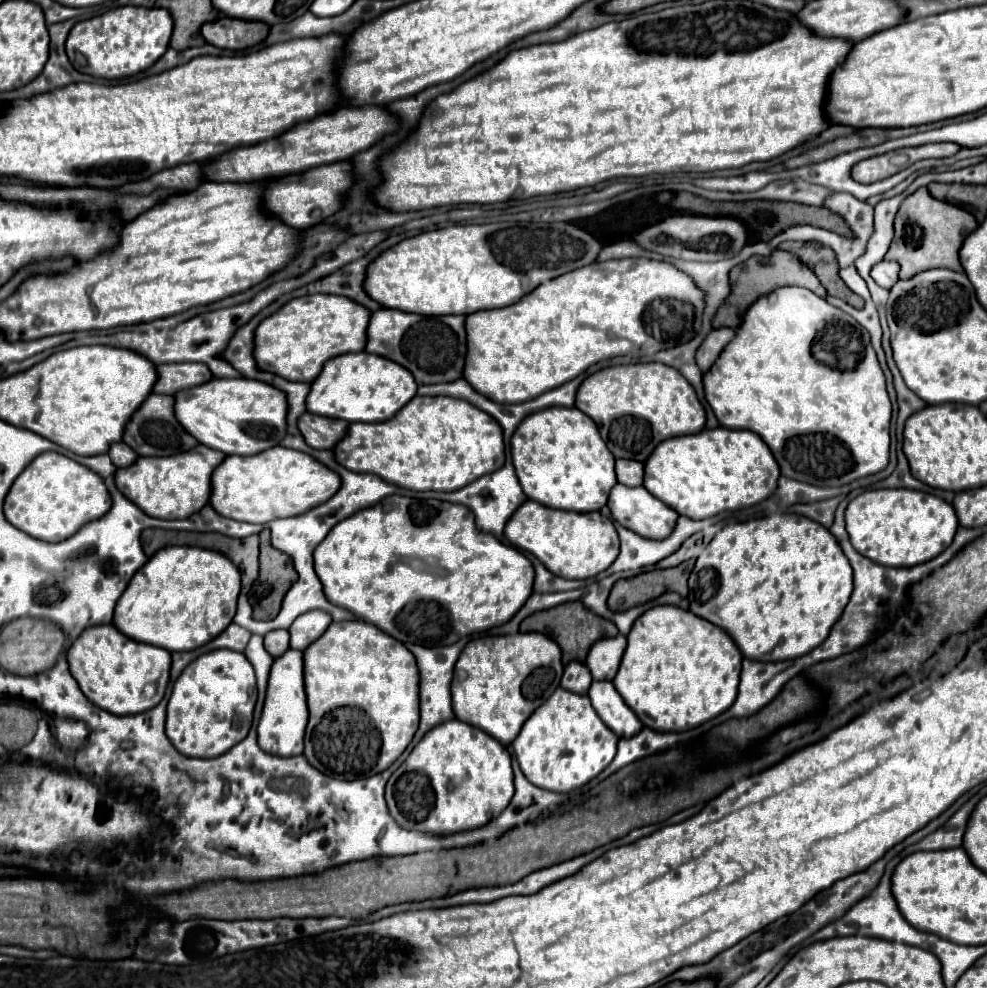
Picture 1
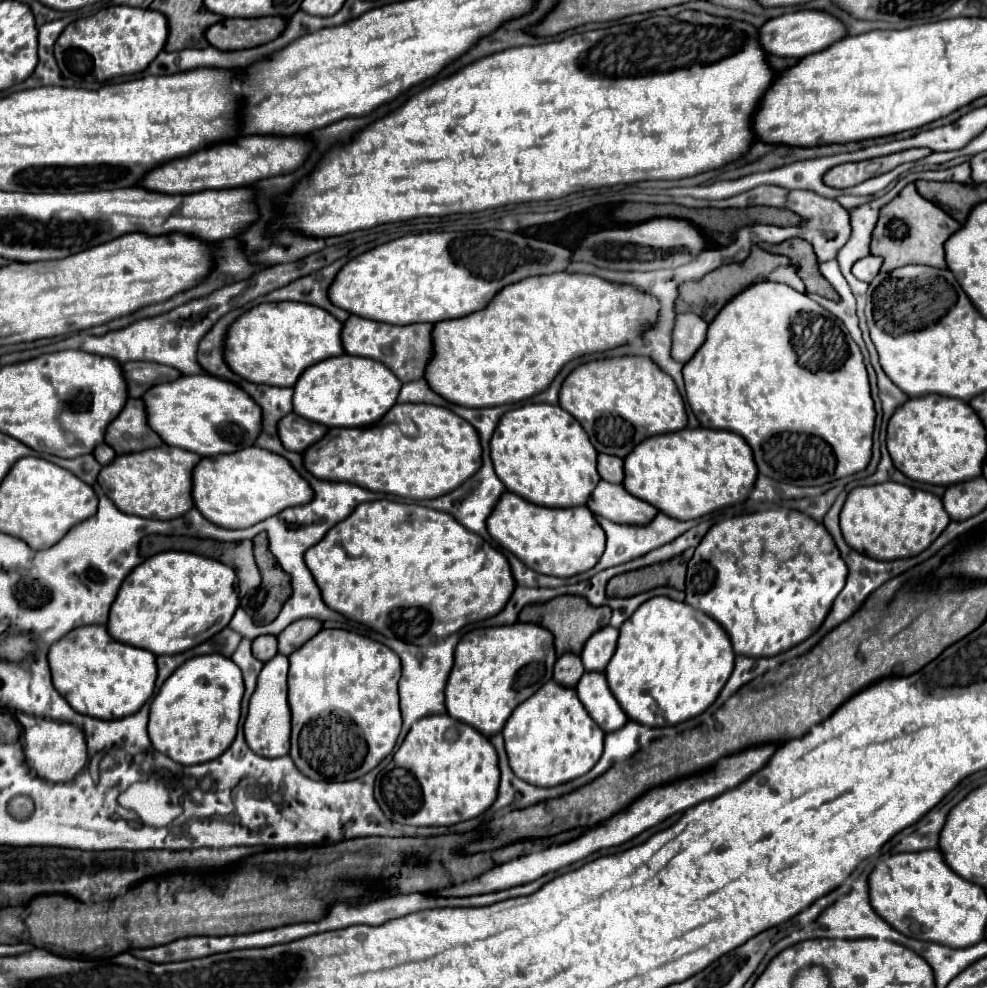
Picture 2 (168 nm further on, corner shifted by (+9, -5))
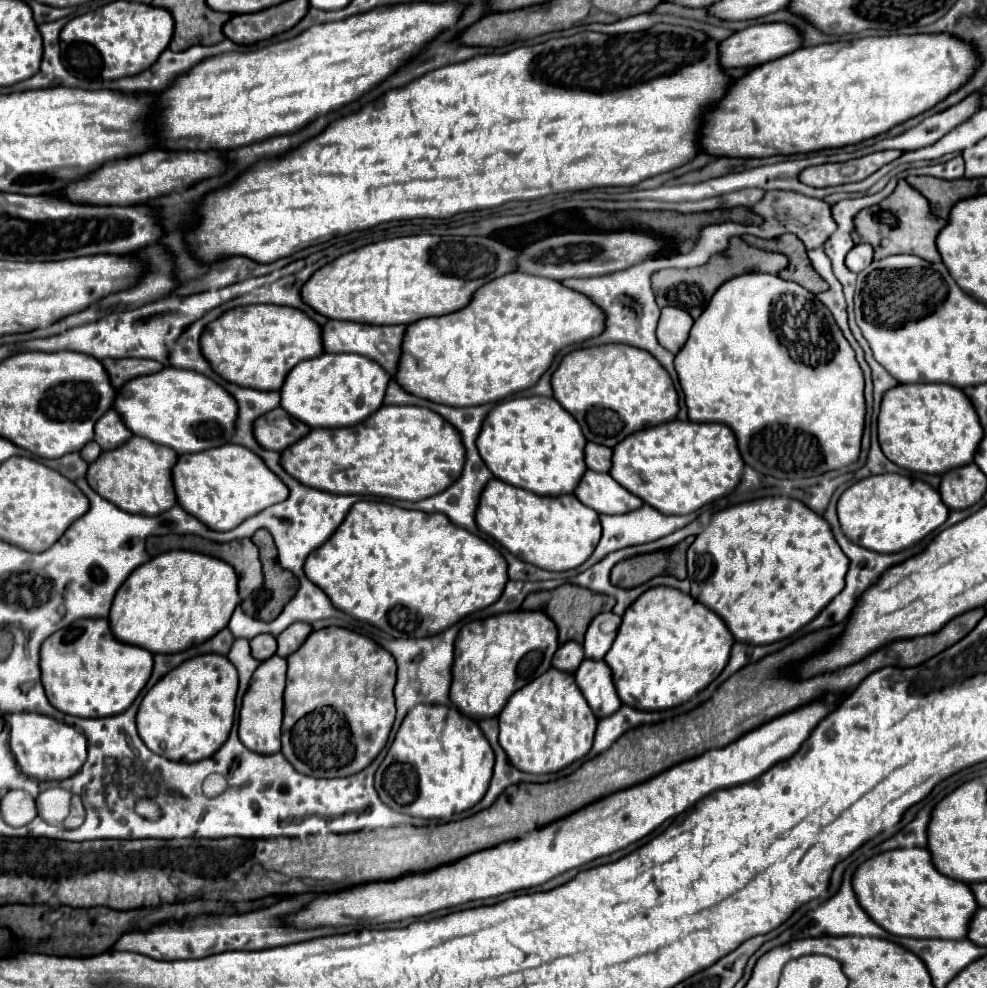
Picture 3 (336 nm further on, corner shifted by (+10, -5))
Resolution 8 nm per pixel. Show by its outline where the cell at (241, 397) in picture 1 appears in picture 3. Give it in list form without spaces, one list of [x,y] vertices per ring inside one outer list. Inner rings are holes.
[[[165,367],[161,373],[153,373],[149,377],[135,377],[133,381],[127,381],[125,387],[121,387],[117,391],[113,409],[117,409],[121,413],[125,425],[133,431],[133,435],[139,435],[153,443],[171,447],[179,455],[199,453],[205,449],[213,449],[213,447],[231,443],[231,437],[235,435],[237,415],[239,415],[239,405],[227,389],[223,389],[219,383],[215,383],[207,375],[201,375],[197,371],[177,369],[177,367]]]

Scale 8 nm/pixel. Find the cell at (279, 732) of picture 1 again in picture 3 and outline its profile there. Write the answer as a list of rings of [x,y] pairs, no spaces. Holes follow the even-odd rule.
[[[273,655],[269,661],[263,661],[251,677],[249,689],[243,697],[243,707],[239,711],[239,739],[249,751],[261,755],[273,755],[281,751],[285,671],[287,671],[287,661],[279,655]]]

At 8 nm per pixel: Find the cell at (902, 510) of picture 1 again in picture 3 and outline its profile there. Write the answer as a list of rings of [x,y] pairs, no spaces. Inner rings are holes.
[[[871,475],[851,485],[837,503],[837,515],[845,537],[875,553],[899,553],[913,547],[947,521],[949,509],[937,489],[921,479],[903,475]]]

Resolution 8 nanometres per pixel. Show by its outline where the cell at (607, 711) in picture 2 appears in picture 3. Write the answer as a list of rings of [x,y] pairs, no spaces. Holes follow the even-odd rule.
[[[583,661],[575,673],[575,681],[597,719],[617,713],[623,705],[615,693],[611,669],[603,661]]]

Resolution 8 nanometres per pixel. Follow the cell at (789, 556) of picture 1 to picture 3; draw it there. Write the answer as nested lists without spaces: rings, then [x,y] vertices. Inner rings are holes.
[[[765,497],[715,513],[687,551],[691,597],[715,611],[735,641],[749,645],[769,645],[787,639],[811,623],[845,587],[847,565],[849,559],[833,539],[829,523],[801,501],[789,497]]]

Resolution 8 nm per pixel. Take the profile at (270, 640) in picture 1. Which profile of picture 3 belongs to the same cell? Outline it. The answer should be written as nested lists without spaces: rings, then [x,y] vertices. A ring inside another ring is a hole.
[[[257,635],[251,639],[251,651],[255,659],[265,661],[277,653],[277,641],[273,635]]]

